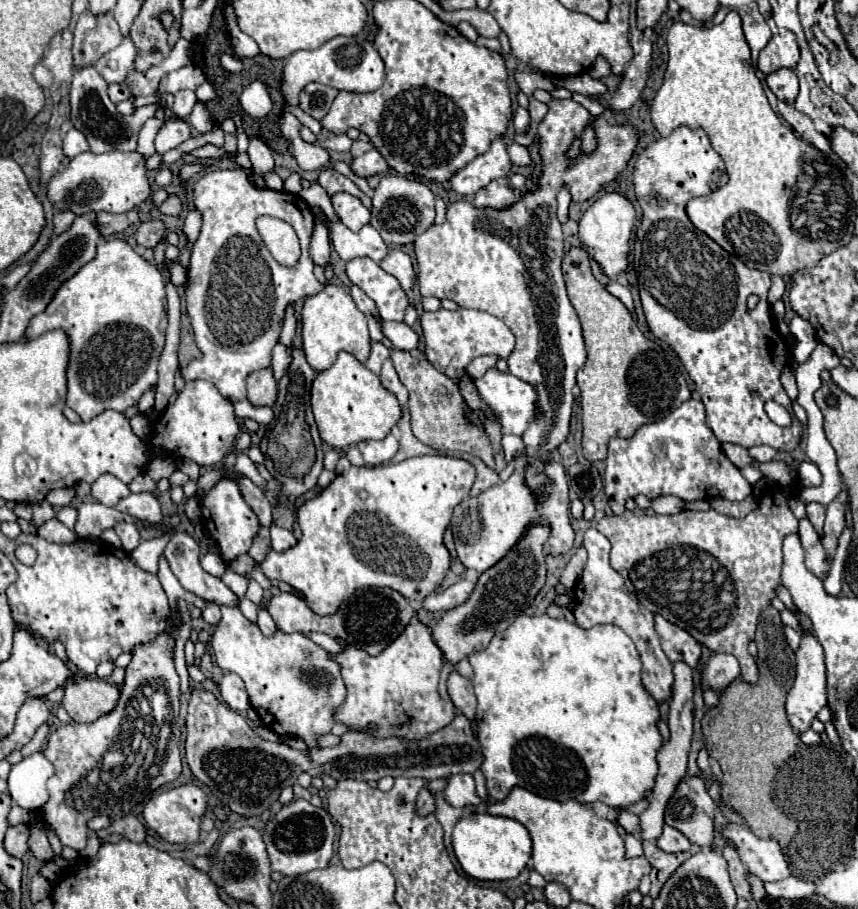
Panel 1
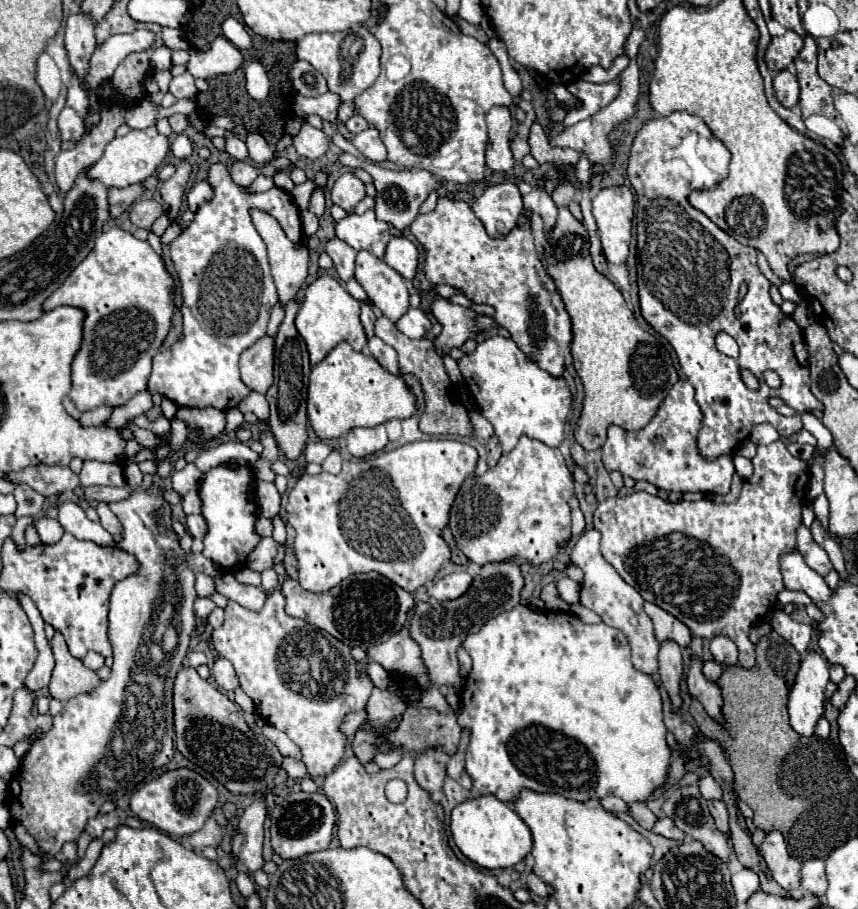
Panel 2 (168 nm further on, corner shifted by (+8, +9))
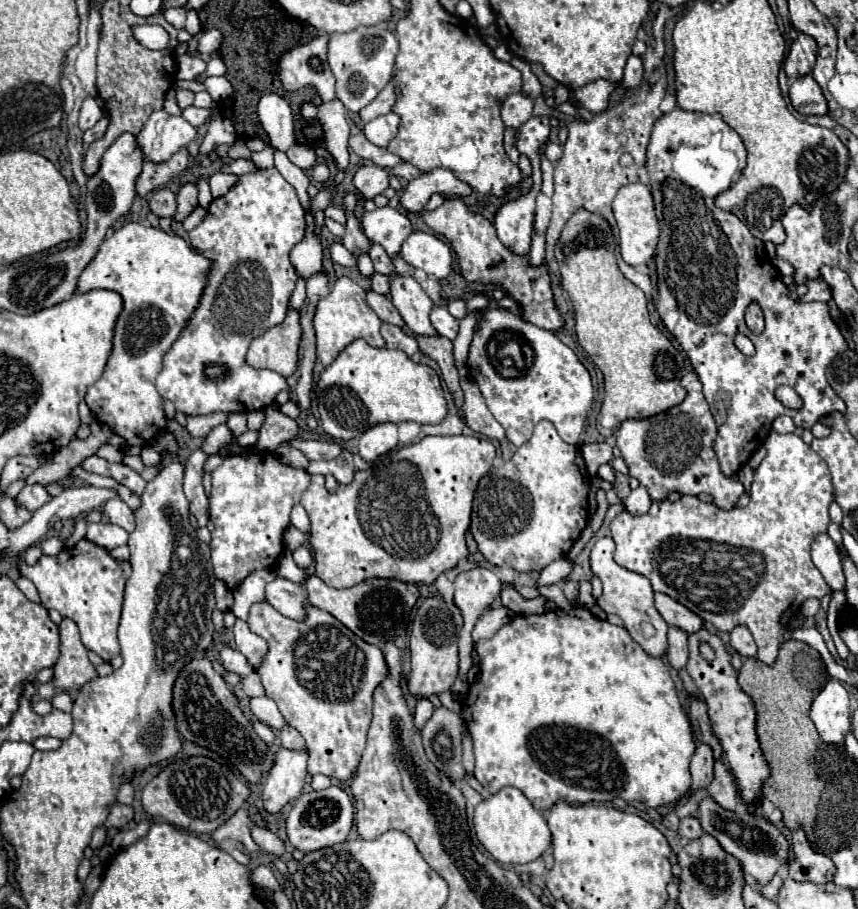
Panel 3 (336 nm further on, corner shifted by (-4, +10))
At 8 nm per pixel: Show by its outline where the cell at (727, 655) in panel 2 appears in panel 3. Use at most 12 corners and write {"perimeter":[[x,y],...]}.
{"perimeter":[[734,627],[730,645],[742,657],[756,657],[756,643],[746,627]]}

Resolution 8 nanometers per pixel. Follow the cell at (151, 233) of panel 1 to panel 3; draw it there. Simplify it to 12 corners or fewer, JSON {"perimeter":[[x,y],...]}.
{"perimeter":[[170,189],[154,191],[150,211],[156,217],[174,217],[176,195]]}

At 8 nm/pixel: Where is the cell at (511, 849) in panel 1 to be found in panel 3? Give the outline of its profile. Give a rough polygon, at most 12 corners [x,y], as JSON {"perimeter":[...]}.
{"perimeter":[[516,787],[474,809],[480,845],[502,865],[530,863],[552,841]]}

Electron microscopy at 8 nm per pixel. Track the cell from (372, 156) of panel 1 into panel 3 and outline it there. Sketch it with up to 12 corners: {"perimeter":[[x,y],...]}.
{"perimeter":[[396,113],[376,117],[364,125],[364,135],[378,147],[388,147],[396,137]]}

